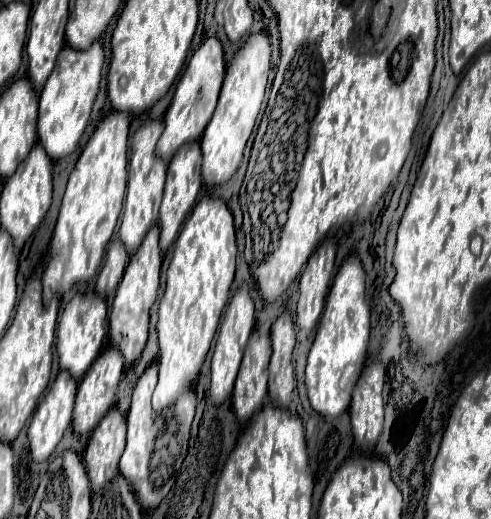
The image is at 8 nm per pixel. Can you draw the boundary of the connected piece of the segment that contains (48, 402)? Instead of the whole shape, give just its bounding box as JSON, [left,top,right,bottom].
[28,372,78,462]

